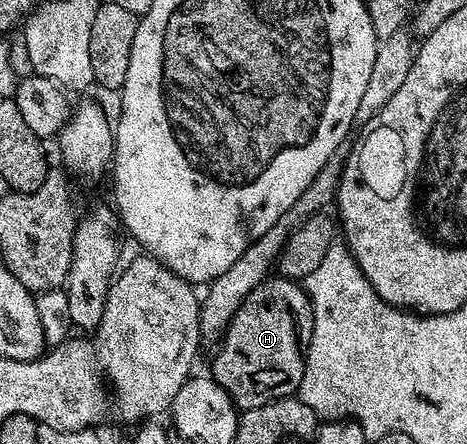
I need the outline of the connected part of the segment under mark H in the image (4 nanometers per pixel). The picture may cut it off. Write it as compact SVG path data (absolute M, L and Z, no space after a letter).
M282 276L268 277L237 308L233 320L223 331L218 343L219 355L211 362L210 377L222 386L223 391L234 401L240 411L261 408L273 400L292 397L304 379L305 352L313 332L313 312L307 292L298 281Z

